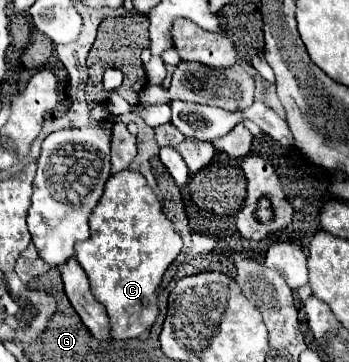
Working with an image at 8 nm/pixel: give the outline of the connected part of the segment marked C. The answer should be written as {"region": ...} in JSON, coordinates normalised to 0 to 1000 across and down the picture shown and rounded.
{"region":[[[387,472],[318,483],[278,572],[255,599],[261,655],[215,677],[215,715],[255,765],[261,809],[301,843],[318,931],[387,936],[433,909],[450,876],[450,793],[479,738],[519,699],[519,655],[461,583],[415,489]]]}

